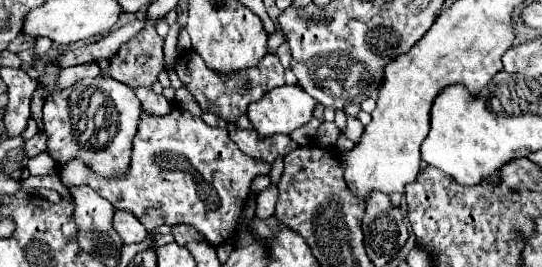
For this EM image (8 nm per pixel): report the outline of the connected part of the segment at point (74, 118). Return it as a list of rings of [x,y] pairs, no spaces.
[[[97,75],[95,79],[87,77],[77,81],[75,85],[53,91],[45,99],[43,105],[43,129],[49,135],[47,141],[47,153],[55,159],[57,165],[67,163],[67,159],[83,159],[95,173],[99,175],[125,175],[127,173],[127,161],[131,159],[131,139],[135,137],[137,123],[141,115],[141,103],[131,87],[125,83],[115,81],[109,75]]]

